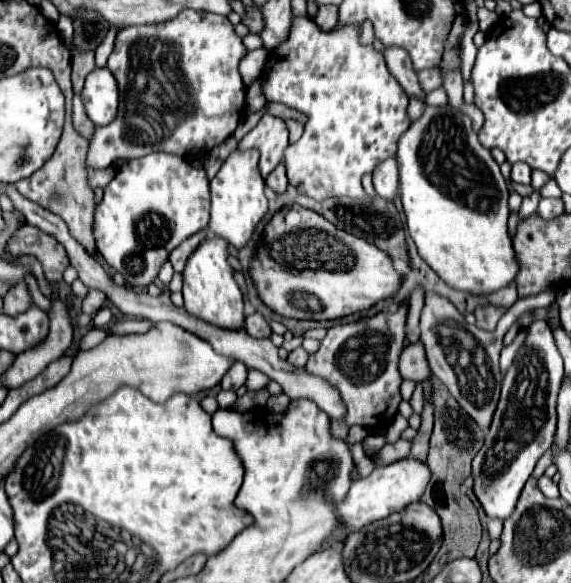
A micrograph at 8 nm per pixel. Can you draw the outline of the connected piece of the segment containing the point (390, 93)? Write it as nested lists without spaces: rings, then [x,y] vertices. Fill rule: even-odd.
[[[308,16],[294,18],[288,40],[272,50],[260,76],[268,102],[282,102],[308,116],[302,138],[286,148],[284,164],[288,182],[314,200],[334,196],[368,198],[362,190],[362,176],[372,172],[386,158],[396,156],[396,142],[400,140],[400,134],[410,126],[410,118],[406,114],[406,92],[388,72],[382,54],[372,46],[360,44],[358,30],[358,26],[346,26],[340,30],[324,32]]]

